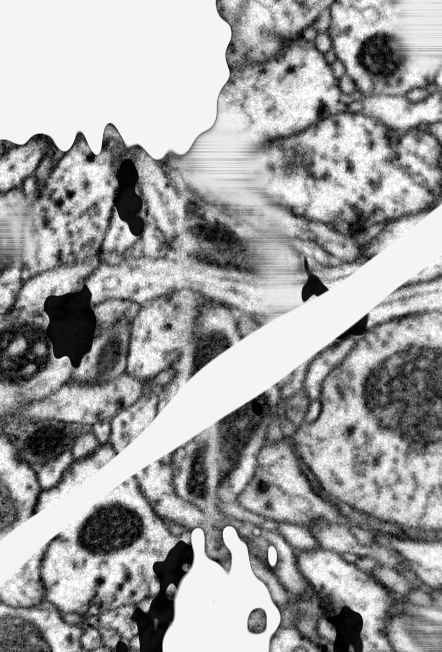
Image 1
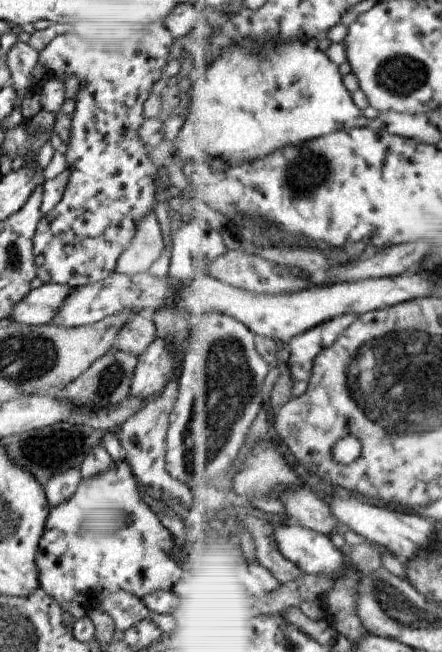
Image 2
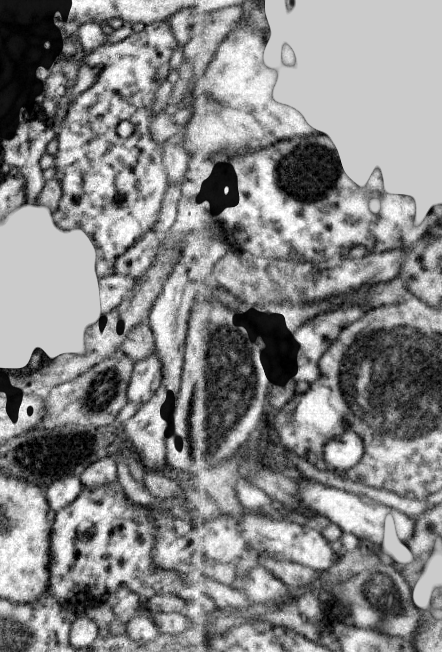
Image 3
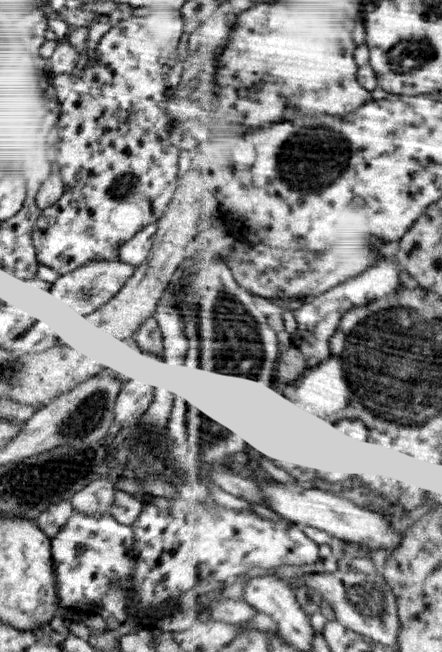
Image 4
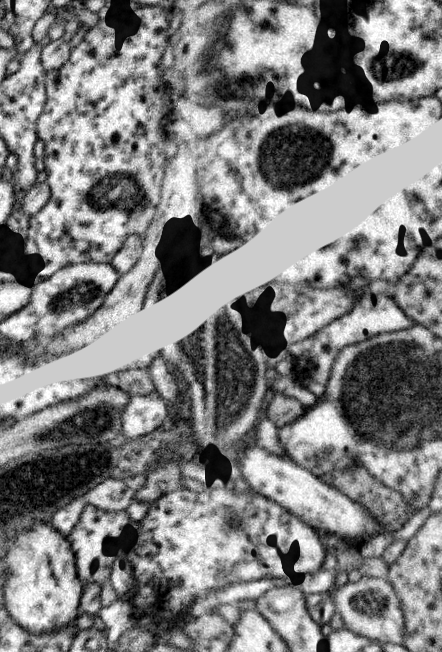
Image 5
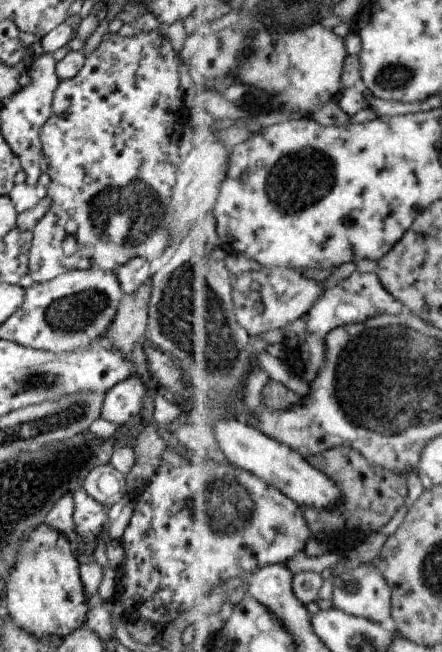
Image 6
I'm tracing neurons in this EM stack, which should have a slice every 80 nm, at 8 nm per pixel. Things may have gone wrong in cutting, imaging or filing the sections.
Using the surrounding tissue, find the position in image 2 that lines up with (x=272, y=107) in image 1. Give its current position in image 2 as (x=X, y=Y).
(x=284, y=122)

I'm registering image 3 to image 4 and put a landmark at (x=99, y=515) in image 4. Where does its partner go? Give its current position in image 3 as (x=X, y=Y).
(x=107, y=496)

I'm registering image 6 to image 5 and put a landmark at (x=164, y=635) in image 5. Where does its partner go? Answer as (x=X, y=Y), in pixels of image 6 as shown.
(x=162, y=630)

